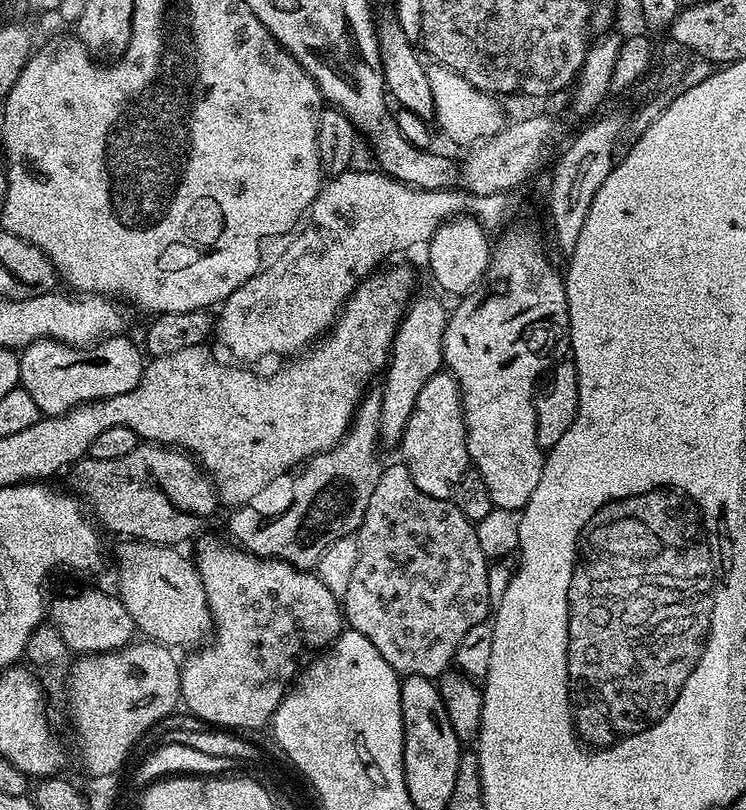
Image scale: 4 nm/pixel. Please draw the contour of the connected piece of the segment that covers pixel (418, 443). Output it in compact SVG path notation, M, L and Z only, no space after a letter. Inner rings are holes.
M435 372L430 382L422 386L398 447L404 455L401 456L402 463L406 470L410 470L410 478L414 478L414 486L418 486L422 494L430 494L430 498L453 499L452 491L460 479L465 479L464 471L469 471L470 461L468 431L464 425L464 403L460 401L460 387L451 372Z

